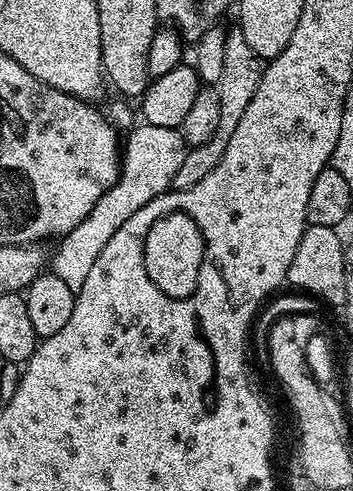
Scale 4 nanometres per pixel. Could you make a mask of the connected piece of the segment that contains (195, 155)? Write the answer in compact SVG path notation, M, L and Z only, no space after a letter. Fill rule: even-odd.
M239 30L228 32L222 78L220 83L215 85L220 99L220 121L208 141L202 142L202 146L191 146L185 151L182 167L172 179L173 189L194 186L194 182L200 182L206 174L210 174L210 170L214 170L214 166L218 166L218 162L222 160L222 154L226 154L226 145L230 143L238 122L242 122L242 114L246 114L246 106L250 106L250 98L254 98L254 90L258 90L258 82L264 73L264 65L265 61L261 60L258 54L254 54L253 48L246 43L246 38Z

